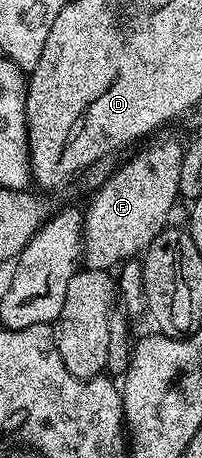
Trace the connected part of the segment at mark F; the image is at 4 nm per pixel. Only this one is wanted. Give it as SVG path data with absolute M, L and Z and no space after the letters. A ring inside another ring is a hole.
M163 137L152 145L147 145L132 161L127 161L119 170L108 176L107 182L94 190L92 199L85 205L83 214L83 255L82 260L88 269L114 270L123 262L138 258L157 239L161 230L168 228L166 215L169 207L180 200L179 180L181 179L181 159L184 142L175 137Z

